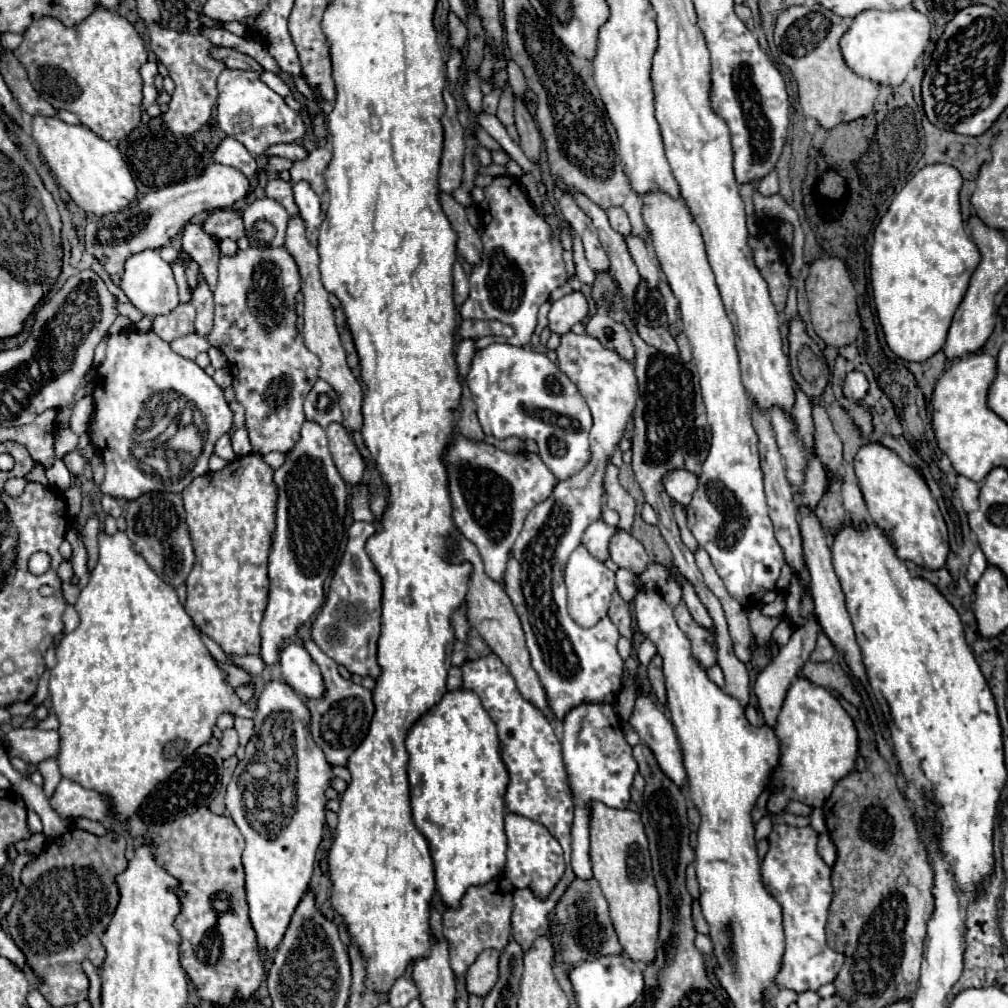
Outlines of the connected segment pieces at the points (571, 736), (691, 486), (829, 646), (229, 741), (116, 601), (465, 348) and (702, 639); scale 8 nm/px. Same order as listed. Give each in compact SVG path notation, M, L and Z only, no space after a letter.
M585 703L573 707L565 717L563 735L563 761L569 775L569 787L575 803L575 821L571 829L571 867L579 879L591 879L591 859L589 859L589 821L591 821L591 801L601 801L613 809L625 809L629 803L629 789L633 775L637 773L637 763L631 755L631 745L625 741L619 719L609 703Z
M679 469L679 471L671 471L663 479L663 485L665 485L665 491L671 495L671 499L675 499L683 507L687 507L691 503L693 493L695 493L697 477L693 473L689 473L687 469Z
M819 633L815 651L811 653L811 661L829 661L833 655L835 655L835 647L833 647L833 643L829 641L827 635Z
M227 729L223 731L223 739L221 739L221 745L219 745L219 757L227 759L227 757L233 757L235 751L237 751L237 731L235 729Z
M105 531L99 533L99 561L91 573L91 581L81 591L81 595L75 603L75 611L79 613L79 625L75 631L65 635L65 639L59 643L57 665L51 669L51 679L49 679L51 705L59 719L59 733L61 733L61 749L57 755L57 763L61 765L63 777L81 783L83 787L97 789L103 795L109 795L113 801L113 813L123 821L135 813L139 803L143 803L143 799L155 789L157 783L167 779L185 761L185 757L193 755L203 743L207 743L207 739L213 737L213 727L221 713L229 713L233 717L253 717L255 713L249 709L249 705L245 705L235 695L233 687L227 683L227 673L215 663L215 659L203 645L199 631L195 629L191 617L187 615L185 607L181 605L181 601L177 597L177 591L171 585L163 583L163 579L159 579L159 575L135 551L135 547L125 531L117 531L113 535L107 535Z
M465 339L465 341L459 343L459 349L457 349L457 369L459 369L461 377L467 377L467 371L471 369L473 353L475 353L475 343L473 341Z
M679 603L675 609L675 619L677 619L677 625L681 627L681 631L689 637L691 641L691 653L693 653L693 659L703 667L711 667L717 663L717 647L715 647L715 635L711 635L707 629L703 629L701 625L697 625L689 613L689 609Z

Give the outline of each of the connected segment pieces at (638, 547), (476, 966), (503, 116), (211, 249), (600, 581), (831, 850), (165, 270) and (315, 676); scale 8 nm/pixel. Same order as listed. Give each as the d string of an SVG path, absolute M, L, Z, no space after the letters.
M625 531L615 533L615 537L611 541L611 559L621 569L633 571L635 575L641 575L649 565L649 557L645 553L645 547Z
M483 951L467 973L467 991L485 997L499 977L499 951Z
M505 87L505 91L501 93L501 101L499 101L499 109L497 109L497 119L509 127L513 125L513 95L511 95L511 87Z
M187 223L181 235L181 247L199 263L201 277L209 283L213 291L217 283L217 261L219 261L215 239L211 239L211 235L207 235L201 225Z
M579 545L565 567L565 585L567 585L567 601L569 601L569 615L571 619L581 627L593 627L603 617L607 617L607 611L611 607L611 595L617 591L615 585L615 573L609 571L603 563L593 559L589 551Z
M825 833L825 835L819 835L819 855L823 857L823 861L833 867L835 859L837 859L837 853L835 853L835 845L831 841L831 837Z
M147 249L137 255L131 255L125 263L125 273L121 277L121 289L129 297L129 301L143 311L147 317L157 317L157 315L167 315L179 305L179 295L177 295L177 283L173 279L171 265L161 259L159 251Z
M291 643L281 651L281 675L305 699L319 699L327 691L317 663L303 645Z

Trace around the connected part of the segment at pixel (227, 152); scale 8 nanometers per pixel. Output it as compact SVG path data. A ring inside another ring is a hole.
M225 137L221 141L221 145L217 147L213 159L215 159L215 163L223 163L223 165L239 169L249 179L255 177L257 169L259 169L255 157L233 137Z

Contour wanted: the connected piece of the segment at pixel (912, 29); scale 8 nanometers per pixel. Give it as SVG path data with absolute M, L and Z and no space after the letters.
M913 7L899 11L863 11L851 23L851 29L841 39L841 53L845 63L863 79L871 79L881 85L899 87L907 73L917 65L919 57L929 45L931 23Z

